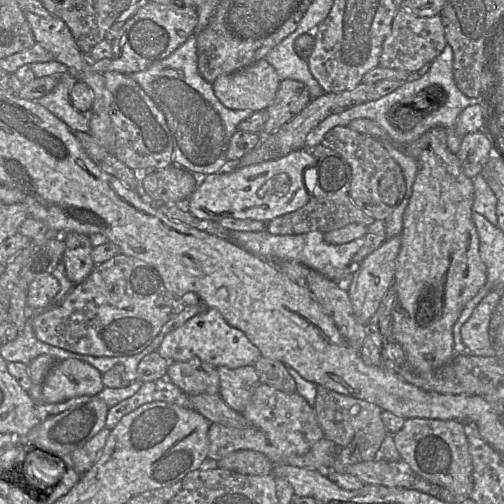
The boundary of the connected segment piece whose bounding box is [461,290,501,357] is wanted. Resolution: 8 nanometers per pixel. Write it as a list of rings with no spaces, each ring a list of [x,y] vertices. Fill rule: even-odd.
[[[501,291],[489,292],[461,327],[461,339],[470,354],[483,357],[495,356],[488,330],[492,313],[500,297]]]

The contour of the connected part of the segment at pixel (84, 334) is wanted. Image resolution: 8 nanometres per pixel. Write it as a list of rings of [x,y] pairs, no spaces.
[[[119,253],[92,269],[89,276],[73,287],[61,304],[35,315],[32,320],[35,336],[41,342],[70,352],[96,357],[132,356],[142,352],[160,332],[163,325],[185,308],[200,302],[194,292],[175,295],[169,292],[159,273],[144,261]]]

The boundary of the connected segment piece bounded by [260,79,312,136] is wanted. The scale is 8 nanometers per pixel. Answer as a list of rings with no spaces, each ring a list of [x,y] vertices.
[[[281,80],[276,97],[266,109],[267,121],[260,134],[269,135],[299,114],[312,100],[307,87],[296,80]]]

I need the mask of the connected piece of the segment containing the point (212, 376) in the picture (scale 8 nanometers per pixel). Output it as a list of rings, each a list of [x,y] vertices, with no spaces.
[[[198,358],[186,362],[169,362],[166,379],[188,396],[219,394],[220,380],[217,369]]]

